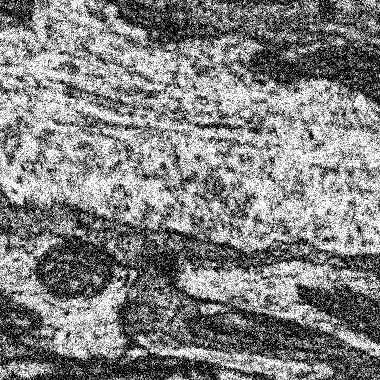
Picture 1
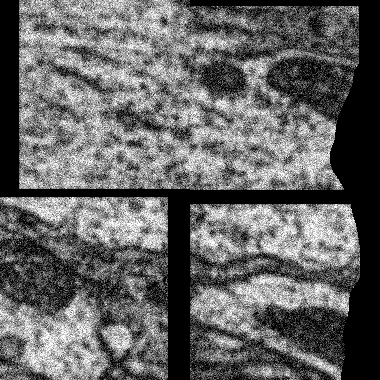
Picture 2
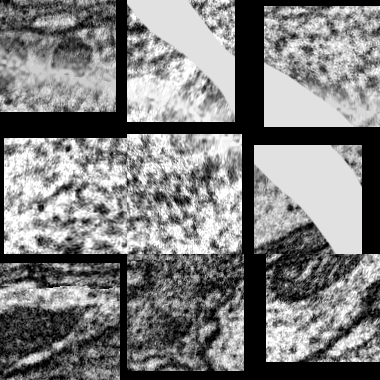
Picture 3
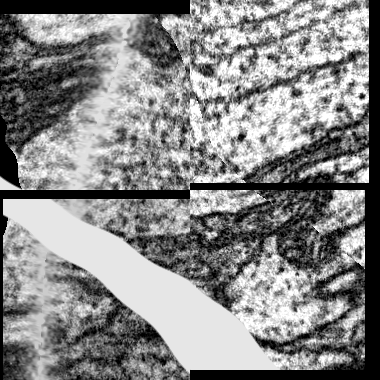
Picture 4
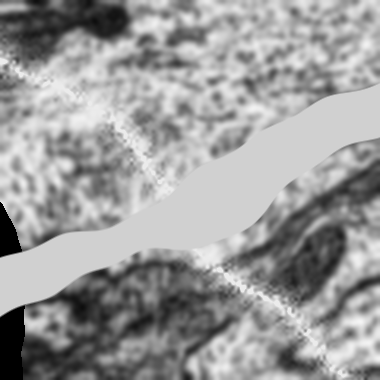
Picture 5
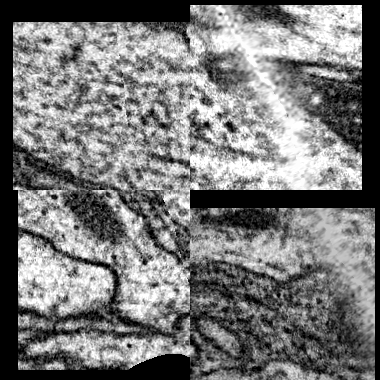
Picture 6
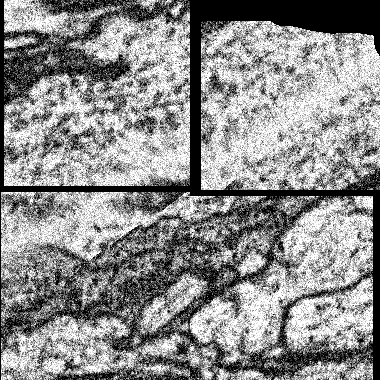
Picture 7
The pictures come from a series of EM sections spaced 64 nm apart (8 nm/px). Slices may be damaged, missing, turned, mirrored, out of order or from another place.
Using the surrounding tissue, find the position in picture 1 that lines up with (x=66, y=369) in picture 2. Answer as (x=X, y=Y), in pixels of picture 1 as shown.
(x=95, y=352)

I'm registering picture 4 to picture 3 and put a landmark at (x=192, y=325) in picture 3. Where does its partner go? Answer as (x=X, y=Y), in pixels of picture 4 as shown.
(x=219, y=287)

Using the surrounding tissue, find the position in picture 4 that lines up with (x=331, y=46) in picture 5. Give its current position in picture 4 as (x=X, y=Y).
(x=331, y=13)

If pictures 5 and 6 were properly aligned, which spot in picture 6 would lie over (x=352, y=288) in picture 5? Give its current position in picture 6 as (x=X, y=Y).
(x=47, y=236)

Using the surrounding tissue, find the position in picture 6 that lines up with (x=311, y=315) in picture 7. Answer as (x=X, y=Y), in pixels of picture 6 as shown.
(x=96, y=283)

